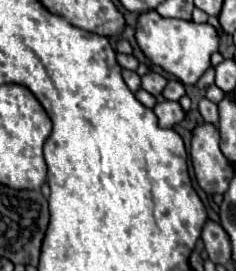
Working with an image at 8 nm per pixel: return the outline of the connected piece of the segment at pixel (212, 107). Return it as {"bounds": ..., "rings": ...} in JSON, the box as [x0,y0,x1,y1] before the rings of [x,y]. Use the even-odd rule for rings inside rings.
{"bounds":[198,98,220,126],"rings":[[[202,98],[200,104],[198,104],[198,110],[200,110],[200,114],[202,114],[202,118],[204,118],[206,124],[218,126],[218,122],[220,122],[220,114],[218,114],[218,106],[216,106],[214,102],[208,102],[206,98]]]}

